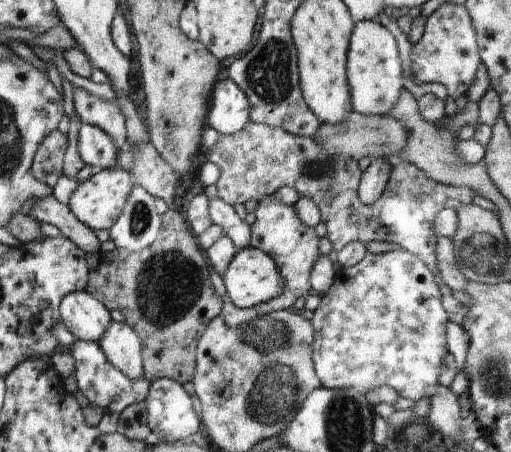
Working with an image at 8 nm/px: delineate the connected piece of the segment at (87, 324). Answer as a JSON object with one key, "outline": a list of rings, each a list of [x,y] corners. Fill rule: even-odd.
{"outline":[[[86,291],[65,295],[59,312],[66,329],[85,342],[98,342],[112,321],[107,306]]]}

